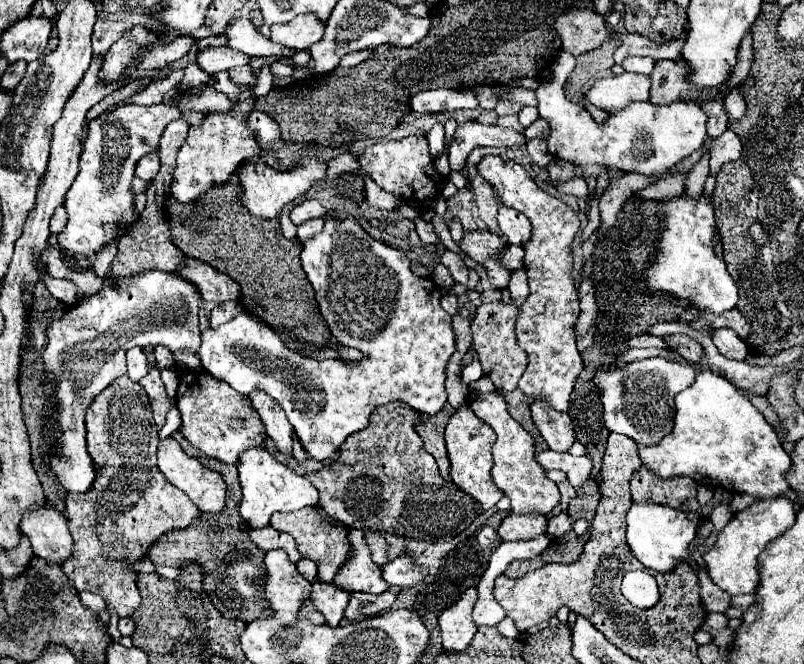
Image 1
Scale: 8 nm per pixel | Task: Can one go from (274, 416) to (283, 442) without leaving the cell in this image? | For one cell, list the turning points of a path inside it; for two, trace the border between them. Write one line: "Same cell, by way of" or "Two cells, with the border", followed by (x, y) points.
Same cell, by way of (281, 428)

